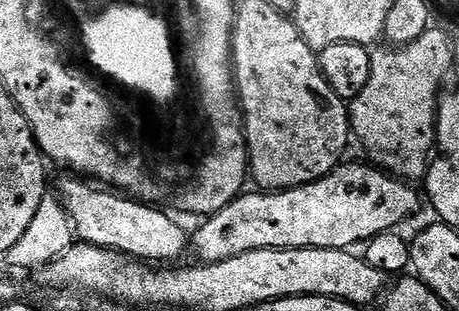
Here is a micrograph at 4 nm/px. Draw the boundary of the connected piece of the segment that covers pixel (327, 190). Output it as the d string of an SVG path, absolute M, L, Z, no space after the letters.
M347 163L335 168L325 177L300 187L291 187L287 191L240 194L225 209L216 215L204 218L199 232L193 235L193 251L200 255L203 263L220 263L229 257L237 257L253 249L301 249L302 247L320 247L321 249L351 249L359 243L377 237L386 231L395 231L398 223L403 223L419 207L419 195L414 186L404 180L388 175L386 171L367 163Z

